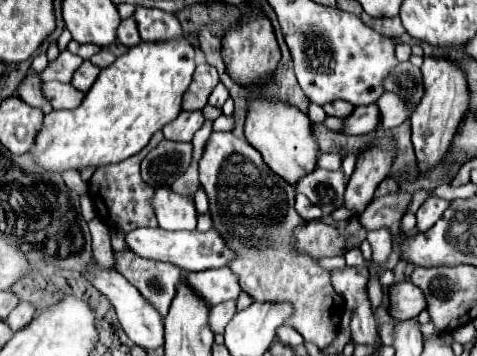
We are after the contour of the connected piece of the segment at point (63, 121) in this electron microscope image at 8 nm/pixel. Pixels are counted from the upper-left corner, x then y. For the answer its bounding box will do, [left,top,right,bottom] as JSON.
[32,37,196,173]

